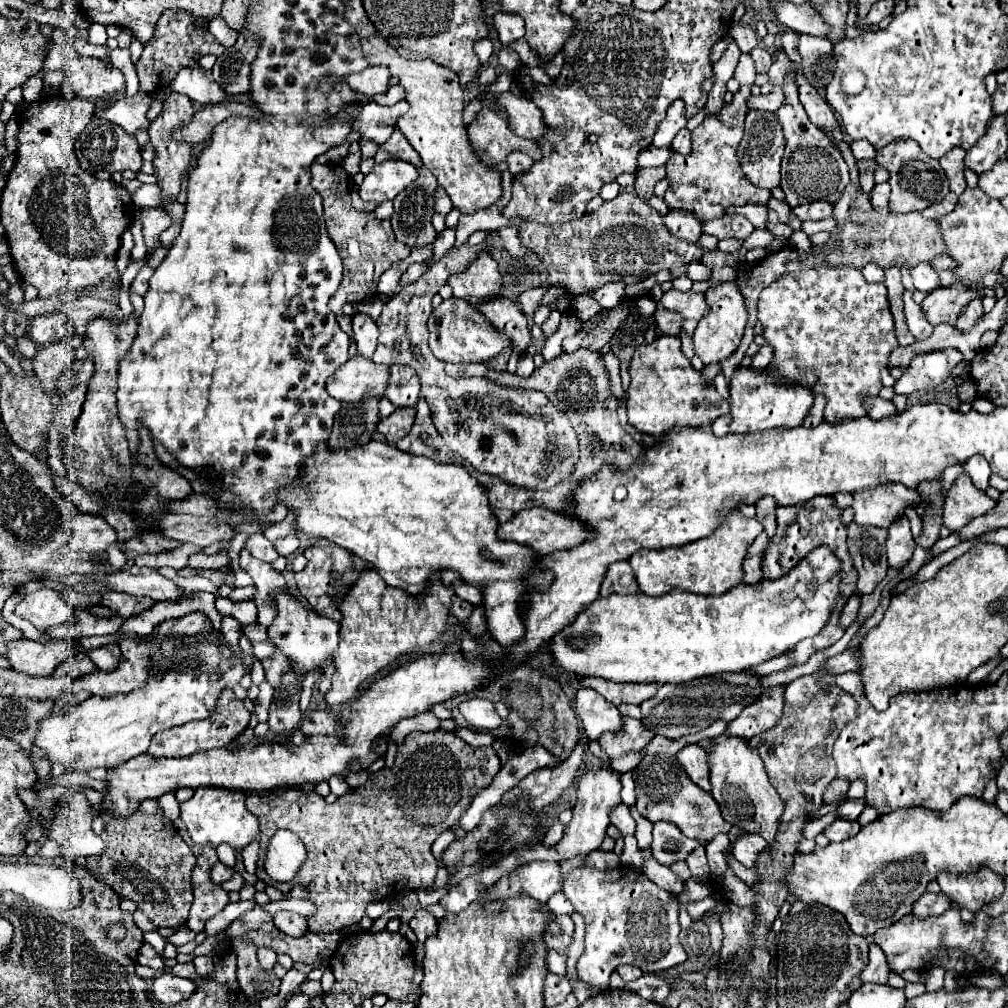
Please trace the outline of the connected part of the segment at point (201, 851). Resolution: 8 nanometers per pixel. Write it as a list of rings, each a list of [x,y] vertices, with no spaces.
[[[175,820],[175,826],[177,826],[181,838],[187,842],[187,846],[191,846],[191,852],[197,858],[197,866],[195,866],[193,878],[191,878],[195,900],[191,904],[191,914],[189,914],[187,926],[195,932],[201,932],[209,918],[223,912],[223,908],[229,904],[229,898],[227,898],[227,892],[219,884],[211,882],[211,868],[219,860],[215,848],[211,848],[207,844],[199,846],[197,842],[191,842],[191,838],[187,838],[187,828],[183,826],[181,820]]]

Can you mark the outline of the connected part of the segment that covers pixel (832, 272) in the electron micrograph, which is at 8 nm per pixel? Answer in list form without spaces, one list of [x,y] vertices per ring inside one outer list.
[[[815,266],[783,274],[771,286],[761,290],[759,322],[763,324],[765,342],[773,346],[773,360],[765,368],[771,378],[781,378],[787,384],[809,388],[813,396],[825,396],[825,422],[837,424],[867,416],[865,398],[879,396],[883,388],[881,370],[889,368],[889,356],[895,346],[899,346],[885,284],[869,284],[861,270],[853,266]]]

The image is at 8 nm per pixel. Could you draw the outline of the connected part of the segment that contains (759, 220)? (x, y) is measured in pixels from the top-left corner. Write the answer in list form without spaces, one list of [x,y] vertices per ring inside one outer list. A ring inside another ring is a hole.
[[[741,206],[741,208],[731,208],[727,210],[727,214],[745,214],[753,224],[757,224],[757,228],[767,228],[767,214],[769,214],[769,208],[767,206]]]

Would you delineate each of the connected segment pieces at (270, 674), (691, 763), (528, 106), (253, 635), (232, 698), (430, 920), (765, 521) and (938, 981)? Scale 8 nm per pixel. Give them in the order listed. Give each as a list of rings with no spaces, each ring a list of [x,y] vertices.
[[[279,650],[273,654],[271,660],[263,660],[265,676],[273,684],[275,690],[279,688],[279,674],[283,674],[283,666],[287,666],[287,658],[283,658],[283,654],[279,654]]]
[[[687,744],[685,748],[681,748],[675,758],[679,760],[679,764],[685,768],[687,776],[703,790],[711,790],[711,782],[709,782],[709,758],[707,758],[707,750],[699,744]]]
[[[505,92],[499,96],[499,106],[503,106],[509,112],[509,124],[513,132],[521,138],[537,142],[551,130],[543,122],[543,112],[535,108],[535,102],[529,98],[521,98],[511,92]]]
[[[255,622],[255,624],[249,624],[249,626],[243,626],[241,632],[251,640],[251,642],[261,642],[261,640],[267,640],[267,626]]]
[[[223,690],[217,698],[217,706],[213,710],[213,714],[205,720],[191,720],[187,724],[181,726],[173,726],[167,728],[163,732],[157,732],[151,738],[151,746],[147,750],[149,756],[153,758],[183,758],[183,756],[191,756],[195,752],[203,752],[203,750],[211,750],[211,748],[221,748],[227,746],[231,740],[235,740],[245,728],[248,727],[251,713],[244,707],[243,702],[235,696],[233,690]]]
[[[419,910],[419,912],[413,916],[413,920],[409,922],[409,926],[411,926],[411,930],[415,932],[415,936],[419,938],[419,942],[425,942],[425,938],[429,938],[431,934],[437,932],[437,920],[435,920],[435,916],[433,916],[431,912],[427,912],[427,910]]]
[[[761,498],[757,508],[757,520],[763,524],[765,532],[769,534],[769,538],[775,534],[777,530],[777,518],[775,518],[775,510],[777,510],[777,502],[773,498]]]
[[[933,968],[926,973],[925,986],[926,992],[935,992],[942,988],[945,976],[943,968]]]

